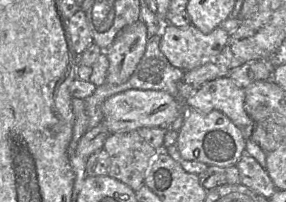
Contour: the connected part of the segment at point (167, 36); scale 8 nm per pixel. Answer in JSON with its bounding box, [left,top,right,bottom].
[160,24,230,71]

